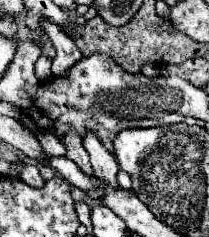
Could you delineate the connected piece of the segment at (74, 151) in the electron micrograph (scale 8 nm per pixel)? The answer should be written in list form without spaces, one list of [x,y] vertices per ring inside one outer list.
[[[71,131],[67,137],[65,137],[65,149],[67,149],[67,157],[71,157],[77,165],[79,165],[79,169],[85,173],[85,175],[93,175],[93,169],[90,163],[89,157],[87,157],[87,153],[85,153],[85,149],[83,149],[83,143],[79,141],[79,137]]]

